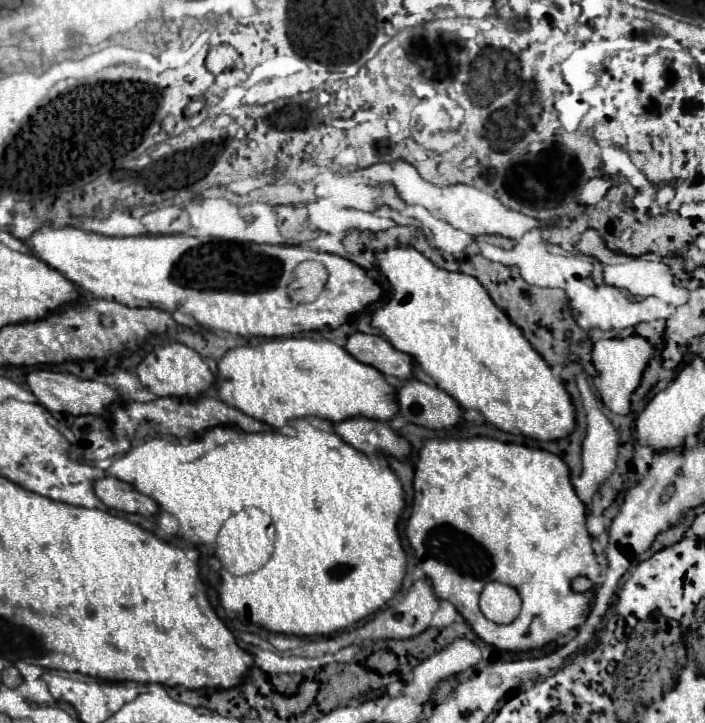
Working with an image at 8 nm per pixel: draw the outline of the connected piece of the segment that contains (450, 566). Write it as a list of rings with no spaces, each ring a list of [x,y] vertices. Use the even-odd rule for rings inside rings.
[[[483,436],[469,438],[469,440],[463,440],[463,438],[445,438],[445,440],[431,438],[431,440],[427,440],[423,444],[423,448],[419,452],[419,462],[415,466],[415,482],[413,482],[413,488],[415,488],[413,510],[411,510],[411,518],[407,522],[407,528],[405,528],[407,540],[413,546],[417,560],[423,562],[423,570],[425,570],[427,578],[431,580],[435,594],[441,600],[451,602],[457,608],[457,612],[465,618],[465,622],[473,628],[473,632],[485,644],[495,646],[499,650],[511,650],[511,652],[533,650],[533,648],[545,646],[547,642],[553,642],[557,636],[569,634],[569,630],[573,630],[573,628],[577,628],[579,624],[585,622],[585,606],[591,604],[593,596],[589,592],[585,592],[585,594],[573,592],[571,590],[571,580],[575,576],[589,576],[591,580],[601,582],[601,570],[603,568],[601,568],[601,564],[595,558],[595,552],[593,552],[593,546],[591,546],[591,536],[587,532],[587,512],[585,512],[585,504],[577,498],[577,492],[573,490],[573,484],[571,484],[569,466],[559,456],[555,456],[551,452],[545,452],[545,450],[519,446],[519,444],[503,444],[499,440],[483,438]],[[487,582],[503,582],[503,584],[507,584],[507,586],[511,586],[511,588],[515,588],[519,592],[519,596],[523,600],[523,606],[521,606],[519,618],[515,618],[511,624],[501,626],[501,624],[495,624],[495,622],[487,620],[481,614],[481,610],[479,610],[479,594],[481,594],[481,590],[483,590],[483,586]]]

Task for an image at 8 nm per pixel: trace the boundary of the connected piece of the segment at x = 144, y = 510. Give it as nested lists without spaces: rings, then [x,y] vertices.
[[[105,476],[95,482],[95,494],[101,498],[103,504],[109,508],[121,510],[121,512],[139,512],[143,516],[151,516],[155,512],[161,512],[161,508],[155,508],[155,500],[137,492],[131,484]]]

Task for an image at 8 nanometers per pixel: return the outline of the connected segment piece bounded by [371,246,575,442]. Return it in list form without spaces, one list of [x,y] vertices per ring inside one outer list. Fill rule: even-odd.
[[[397,246],[375,254],[377,264],[391,284],[391,296],[371,316],[371,324],[401,352],[411,354],[415,366],[429,374],[441,390],[453,396],[461,408],[479,410],[487,422],[503,432],[521,434],[539,442],[567,438],[575,430],[575,408],[563,382],[551,374],[547,362],[529,346],[509,316],[493,304],[477,278],[447,272],[429,262],[413,246]]]

